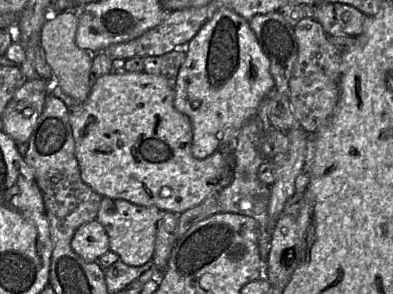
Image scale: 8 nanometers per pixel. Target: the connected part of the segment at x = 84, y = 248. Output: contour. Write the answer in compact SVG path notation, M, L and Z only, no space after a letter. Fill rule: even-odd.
M97 219L80 226L71 240L71 248L87 262L97 262L109 251L109 239L104 227Z

